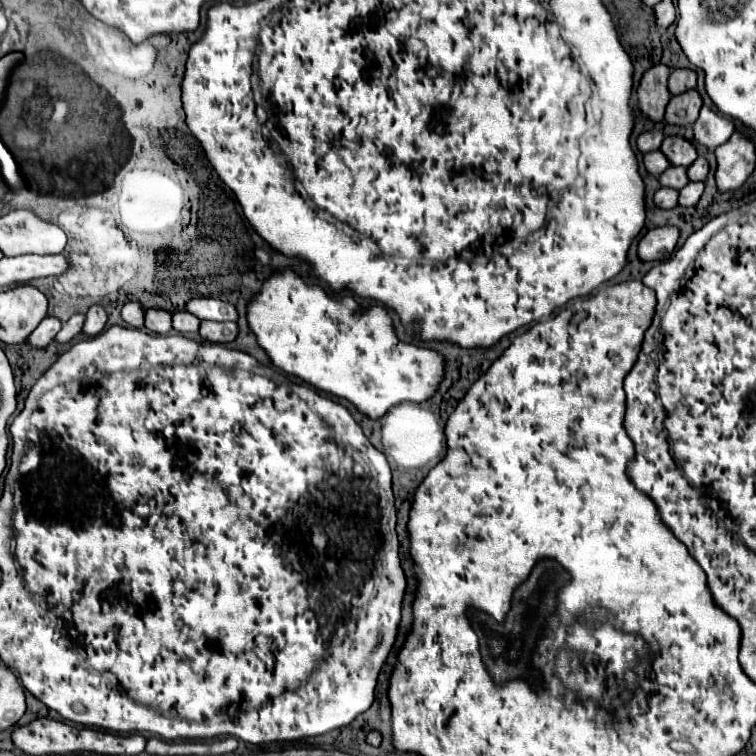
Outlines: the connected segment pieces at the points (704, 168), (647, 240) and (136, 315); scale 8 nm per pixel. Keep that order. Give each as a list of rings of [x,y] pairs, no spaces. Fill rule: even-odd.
[[[697,157],[697,161],[687,169],[689,181],[705,181],[707,173],[709,173],[709,165],[705,157]]]
[[[657,227],[649,229],[647,235],[641,237],[637,255],[641,261],[665,261],[675,251],[679,239],[677,227]]]
[[[125,303],[121,309],[121,319],[131,327],[143,327],[143,305],[141,303]]]

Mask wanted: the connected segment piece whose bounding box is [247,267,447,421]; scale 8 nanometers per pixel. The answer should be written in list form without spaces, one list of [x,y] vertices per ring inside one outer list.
[[[291,267],[275,269],[273,275],[263,281],[259,293],[251,297],[247,303],[247,323],[261,349],[269,355],[271,363],[285,371],[287,375],[295,375],[307,385],[339,397],[347,399],[369,419],[381,419],[391,407],[409,401],[409,403],[423,403],[431,399],[441,381],[445,379],[447,359],[443,353],[435,349],[427,349],[421,345],[405,343],[397,339],[397,331],[393,327],[393,319],[381,305],[371,305],[369,309],[359,307],[353,295],[339,295],[333,297],[325,293],[323,287],[309,283]]]

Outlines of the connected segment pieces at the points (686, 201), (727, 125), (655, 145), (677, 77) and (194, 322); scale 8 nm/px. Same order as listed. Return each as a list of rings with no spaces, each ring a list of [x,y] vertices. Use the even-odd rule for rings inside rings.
[[[689,183],[687,187],[683,187],[679,191],[679,205],[681,207],[691,207],[695,205],[699,199],[701,199],[701,193],[703,193],[703,183]]]
[[[701,107],[699,119],[693,123],[695,139],[707,149],[715,149],[723,145],[733,135],[733,131],[735,131],[733,121],[713,113],[709,107]]]
[[[645,131],[637,137],[637,149],[641,153],[647,153],[647,151],[657,151],[661,147],[661,141],[663,141],[663,133],[661,131]]]
[[[673,69],[671,75],[669,75],[667,87],[669,87],[671,95],[679,95],[679,93],[683,93],[683,91],[693,89],[695,83],[697,83],[695,71],[691,71],[691,69]]]
[[[173,311],[171,323],[173,323],[173,329],[175,329],[177,333],[197,333],[201,321],[199,321],[197,317],[193,317],[191,313],[185,313],[185,311]]]

